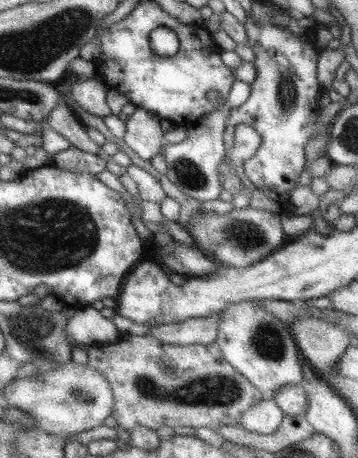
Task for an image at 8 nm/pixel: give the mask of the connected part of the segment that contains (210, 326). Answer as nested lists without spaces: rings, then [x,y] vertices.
[[[220,313],[207,318],[187,319],[183,322],[154,325],[146,332],[153,339],[169,345],[209,345],[216,338]]]

